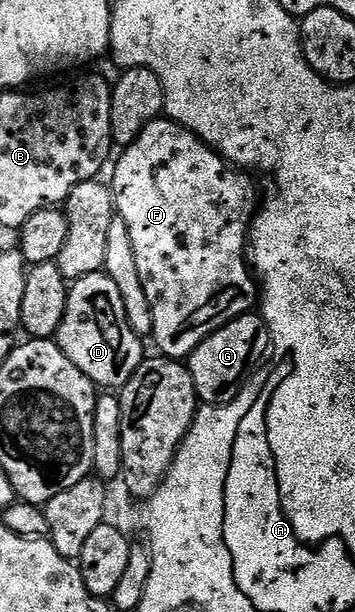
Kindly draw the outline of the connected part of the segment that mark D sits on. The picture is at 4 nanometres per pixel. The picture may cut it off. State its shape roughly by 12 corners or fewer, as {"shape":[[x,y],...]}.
{"shape":[[104,272],[69,285],[56,342],[105,391],[147,356]]}

